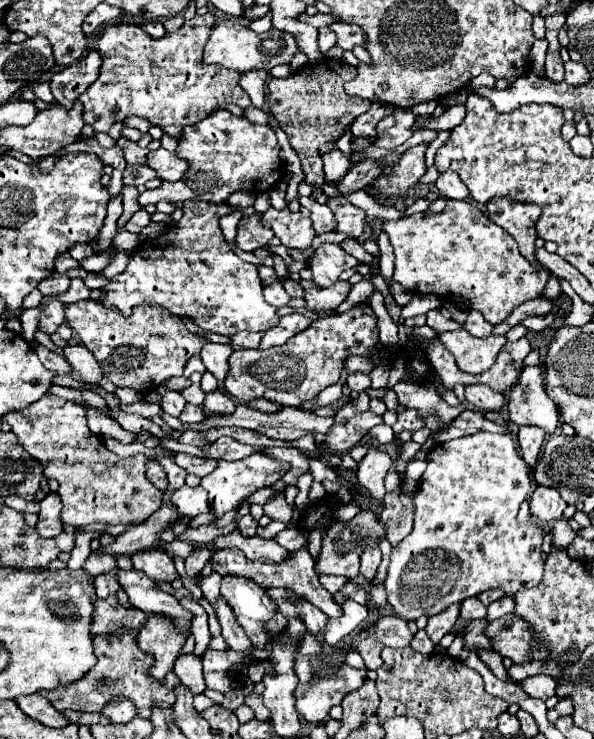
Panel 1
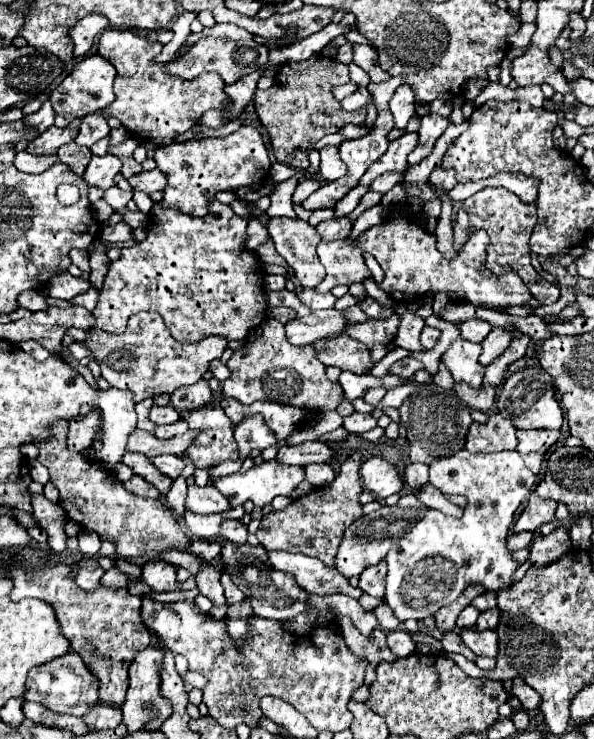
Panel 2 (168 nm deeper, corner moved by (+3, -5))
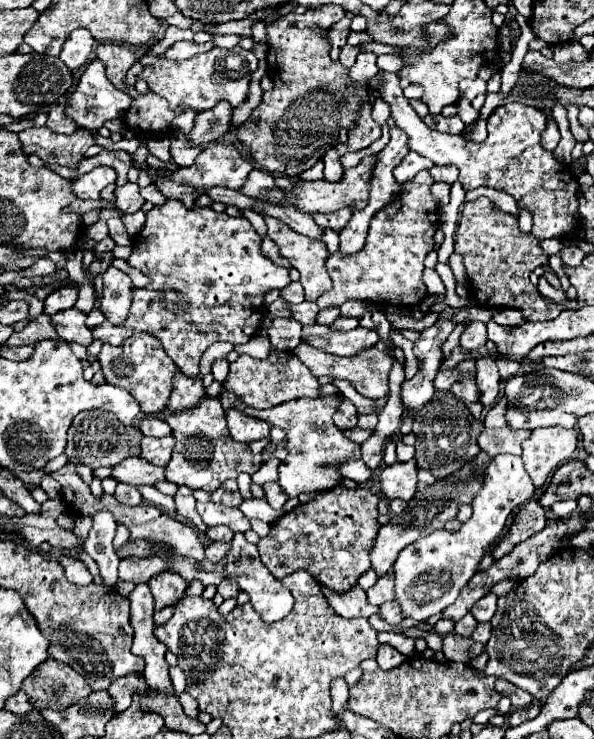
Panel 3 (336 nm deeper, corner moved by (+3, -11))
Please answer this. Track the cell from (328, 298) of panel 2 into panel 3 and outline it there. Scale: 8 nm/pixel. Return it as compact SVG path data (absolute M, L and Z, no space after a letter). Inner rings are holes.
M304 301L300 305L292 305L292 317L298 319L302 325L316 325L316 317L318 317L318 305Z

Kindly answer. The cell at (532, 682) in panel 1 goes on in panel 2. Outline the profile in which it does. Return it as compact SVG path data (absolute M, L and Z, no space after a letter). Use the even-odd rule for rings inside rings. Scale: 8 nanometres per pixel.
M520 677L512 679L512 695L520 699L524 709L538 709L540 707L540 695L536 695L536 691L530 689L530 685L524 685L524 681L520 681Z

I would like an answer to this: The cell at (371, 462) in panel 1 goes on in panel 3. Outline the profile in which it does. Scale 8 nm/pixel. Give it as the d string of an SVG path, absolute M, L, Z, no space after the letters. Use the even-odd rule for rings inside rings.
M416 461L394 463L390 467L380 469L378 473L378 489L386 499L402 499L410 501L416 493Z

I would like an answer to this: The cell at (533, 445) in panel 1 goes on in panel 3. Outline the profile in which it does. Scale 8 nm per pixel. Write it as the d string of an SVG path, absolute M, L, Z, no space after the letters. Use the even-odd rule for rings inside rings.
M544 427L532 431L522 443L522 461L536 487L542 487L548 475L570 459L578 445L576 429Z

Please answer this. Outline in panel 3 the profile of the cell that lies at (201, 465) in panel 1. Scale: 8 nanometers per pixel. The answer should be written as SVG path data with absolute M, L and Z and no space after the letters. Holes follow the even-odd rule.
M132 457L124 459L124 463L116 465L112 471L112 477L118 479L120 483L130 483L130 485L156 485L158 481L164 481L164 467L158 467L144 457Z

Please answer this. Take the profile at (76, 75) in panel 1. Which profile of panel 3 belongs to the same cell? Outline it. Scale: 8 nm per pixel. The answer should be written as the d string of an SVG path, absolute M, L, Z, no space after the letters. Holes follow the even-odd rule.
M94 59L86 71L82 73L76 89L70 93L68 97L68 107L64 109L64 113L82 129L90 129L90 131L98 131L104 121L108 119L116 119L116 117L122 117L130 107L130 95L116 89L108 77L106 77L106 69L104 69L104 63L100 63L98 59Z

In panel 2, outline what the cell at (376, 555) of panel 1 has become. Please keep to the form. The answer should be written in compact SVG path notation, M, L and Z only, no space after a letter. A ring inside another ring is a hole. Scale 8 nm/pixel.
M382 561L380 565L374 565L370 569L366 569L360 575L360 589L364 589L368 595L382 599L384 597L384 589L386 589L386 563Z

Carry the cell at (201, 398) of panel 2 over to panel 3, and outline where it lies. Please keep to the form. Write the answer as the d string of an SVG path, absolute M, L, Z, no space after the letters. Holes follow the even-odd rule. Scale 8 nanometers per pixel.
M178 375L174 379L174 393L168 401L168 409L170 413L178 413L178 411L186 411L190 407L194 407L194 403L200 403L206 395L206 389L202 385L202 381L190 381L184 375Z

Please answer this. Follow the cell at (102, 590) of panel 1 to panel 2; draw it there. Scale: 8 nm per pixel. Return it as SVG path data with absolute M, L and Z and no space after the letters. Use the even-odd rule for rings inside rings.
M80 559L76 561L78 565L78 571L76 571L76 577L74 577L74 583L80 587L80 589L96 589L100 585L100 577L104 575L104 569L98 565L96 559Z

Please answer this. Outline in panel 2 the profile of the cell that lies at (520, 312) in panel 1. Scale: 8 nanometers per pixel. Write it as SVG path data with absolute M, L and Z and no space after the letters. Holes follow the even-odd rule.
M494 327L492 333L486 337L482 343L482 353L480 353L480 365L488 367L504 349L510 345L512 339L512 327Z

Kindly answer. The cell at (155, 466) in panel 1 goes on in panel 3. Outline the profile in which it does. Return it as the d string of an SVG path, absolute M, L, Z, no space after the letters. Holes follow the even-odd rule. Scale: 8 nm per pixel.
M120 483L116 487L116 493L114 497L120 501L120 503L126 503L126 505L138 505L142 501L142 495L138 493L138 489L134 485L126 485L126 483Z

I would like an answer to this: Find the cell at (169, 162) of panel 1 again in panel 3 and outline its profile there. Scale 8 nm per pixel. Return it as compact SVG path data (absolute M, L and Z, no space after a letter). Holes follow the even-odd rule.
M126 183L122 187L116 187L114 195L116 195L116 207L122 209L124 213L134 213L146 203L146 199L140 195L138 183Z

